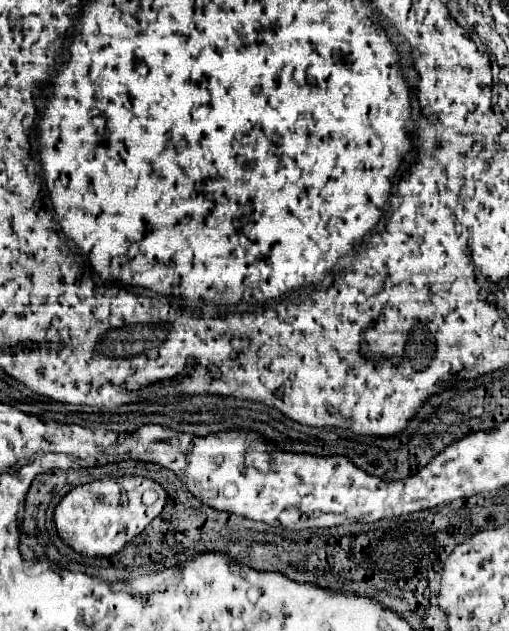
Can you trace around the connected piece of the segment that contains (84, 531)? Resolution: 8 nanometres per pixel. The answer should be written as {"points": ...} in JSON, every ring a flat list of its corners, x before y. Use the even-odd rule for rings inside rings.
{"points":[[141,476,103,478,91,484,73,488,55,508,53,522,57,536,75,552,87,558,111,558,127,542,145,530,145,526,157,518,165,506,165,490]]}

